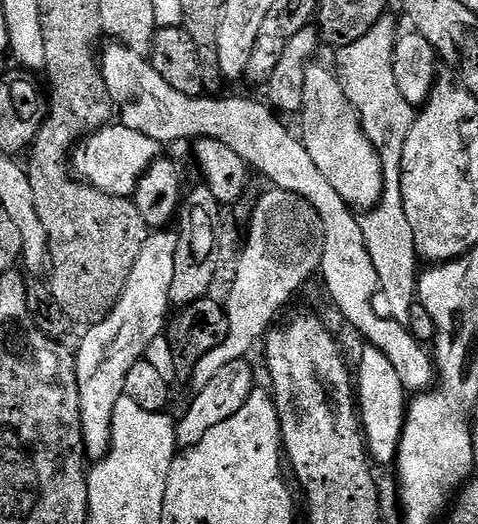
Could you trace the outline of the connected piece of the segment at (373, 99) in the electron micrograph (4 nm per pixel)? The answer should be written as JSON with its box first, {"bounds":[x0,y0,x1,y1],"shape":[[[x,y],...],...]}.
{"bounds":[335,19,415,189],"shape":[[[380,19],[362,39],[349,47],[340,48],[336,52],[338,68],[336,67],[335,74],[351,105],[355,105],[367,137],[377,148],[386,188],[397,189],[401,185],[403,145],[407,141],[407,133],[411,133],[415,109],[409,104],[407,97],[399,93],[399,85],[395,85],[393,46],[397,43],[399,28],[391,19]]]}

